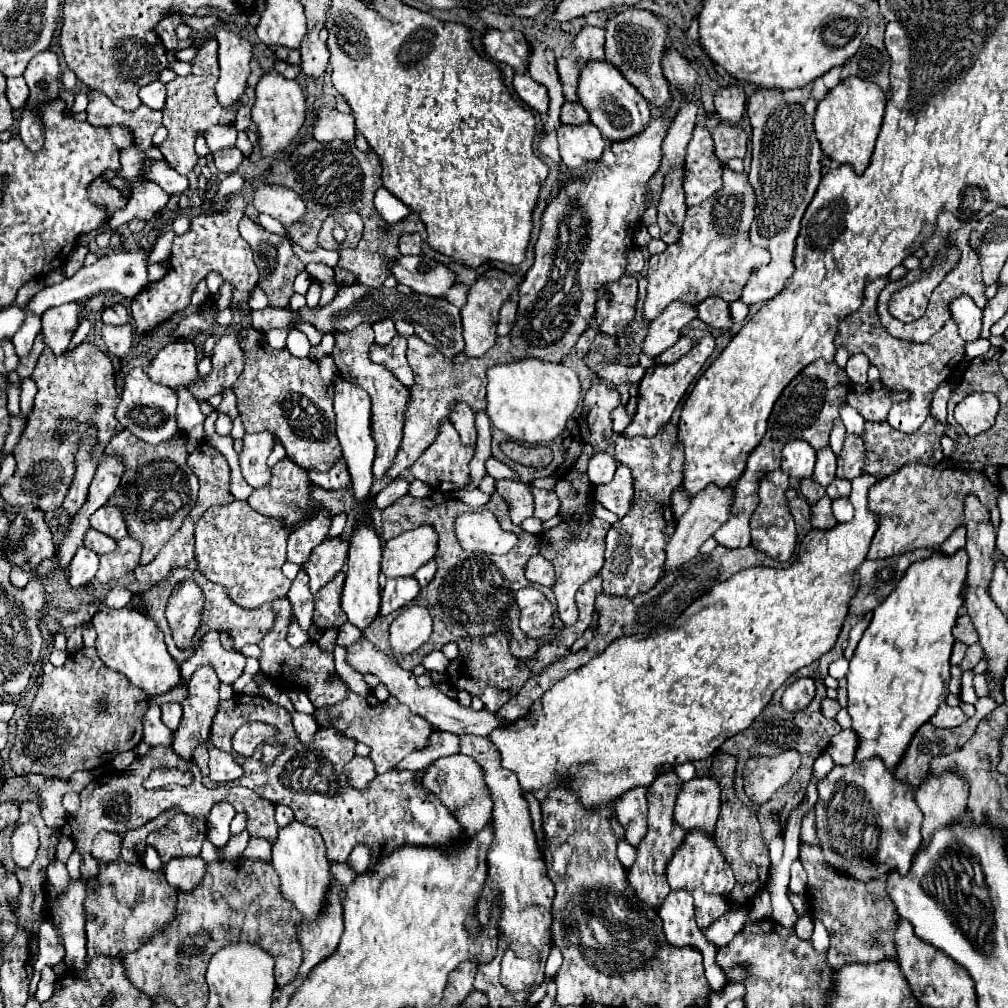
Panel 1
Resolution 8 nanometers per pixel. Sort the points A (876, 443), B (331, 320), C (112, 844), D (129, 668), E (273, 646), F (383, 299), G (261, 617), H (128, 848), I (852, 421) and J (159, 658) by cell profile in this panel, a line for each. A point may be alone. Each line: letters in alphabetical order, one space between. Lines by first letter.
A
B F
C
D J
E
G
H
I

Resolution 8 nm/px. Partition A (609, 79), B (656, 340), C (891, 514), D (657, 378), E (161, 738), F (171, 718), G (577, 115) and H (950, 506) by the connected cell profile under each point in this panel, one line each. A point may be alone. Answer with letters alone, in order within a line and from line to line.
A
B
C H
D
E
F
G

